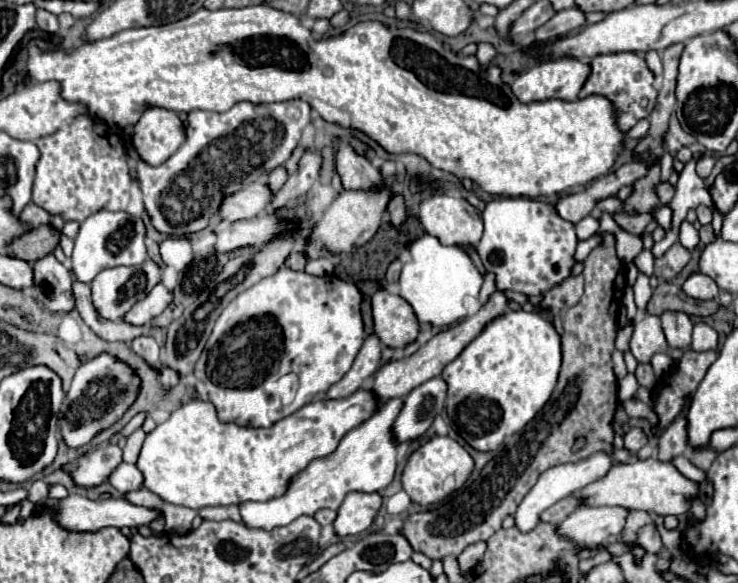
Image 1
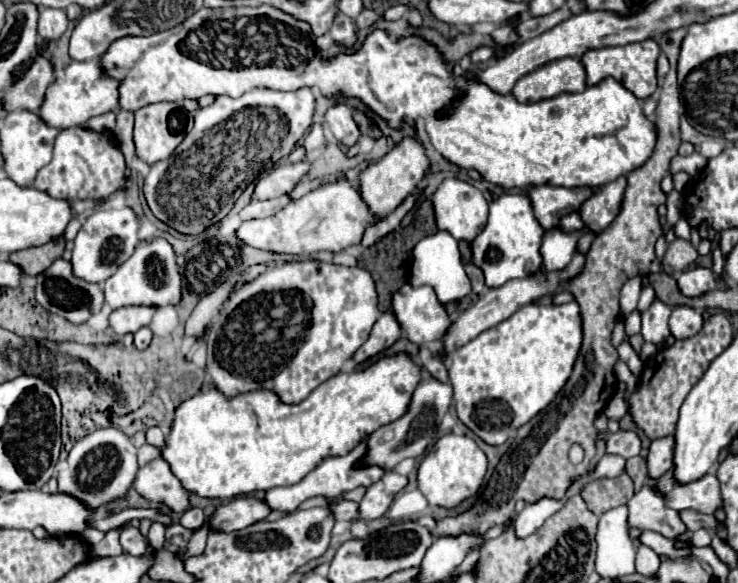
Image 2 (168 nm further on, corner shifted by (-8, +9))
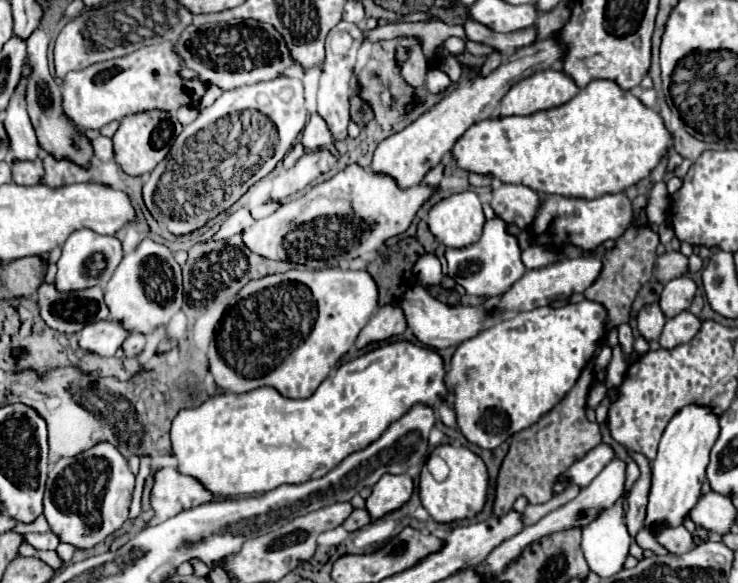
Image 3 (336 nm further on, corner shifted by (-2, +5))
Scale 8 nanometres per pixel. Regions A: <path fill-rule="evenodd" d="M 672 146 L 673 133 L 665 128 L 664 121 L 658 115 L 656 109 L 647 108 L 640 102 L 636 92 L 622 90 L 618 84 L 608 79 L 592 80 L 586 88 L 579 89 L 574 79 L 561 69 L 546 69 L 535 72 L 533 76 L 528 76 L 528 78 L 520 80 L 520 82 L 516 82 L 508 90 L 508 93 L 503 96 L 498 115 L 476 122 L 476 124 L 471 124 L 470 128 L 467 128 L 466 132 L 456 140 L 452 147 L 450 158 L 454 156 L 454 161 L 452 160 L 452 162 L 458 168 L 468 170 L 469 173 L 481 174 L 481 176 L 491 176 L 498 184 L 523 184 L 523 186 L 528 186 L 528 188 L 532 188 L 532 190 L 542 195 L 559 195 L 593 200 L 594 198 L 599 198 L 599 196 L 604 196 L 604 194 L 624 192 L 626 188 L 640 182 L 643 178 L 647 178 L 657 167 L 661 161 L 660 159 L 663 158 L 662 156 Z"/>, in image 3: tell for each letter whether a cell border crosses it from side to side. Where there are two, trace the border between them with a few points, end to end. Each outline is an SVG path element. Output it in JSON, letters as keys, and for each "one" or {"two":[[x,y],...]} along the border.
{"A":{"two":[[579,89],[564,103],[559,103],[547,109],[534,111],[526,115],[498,115]]}}

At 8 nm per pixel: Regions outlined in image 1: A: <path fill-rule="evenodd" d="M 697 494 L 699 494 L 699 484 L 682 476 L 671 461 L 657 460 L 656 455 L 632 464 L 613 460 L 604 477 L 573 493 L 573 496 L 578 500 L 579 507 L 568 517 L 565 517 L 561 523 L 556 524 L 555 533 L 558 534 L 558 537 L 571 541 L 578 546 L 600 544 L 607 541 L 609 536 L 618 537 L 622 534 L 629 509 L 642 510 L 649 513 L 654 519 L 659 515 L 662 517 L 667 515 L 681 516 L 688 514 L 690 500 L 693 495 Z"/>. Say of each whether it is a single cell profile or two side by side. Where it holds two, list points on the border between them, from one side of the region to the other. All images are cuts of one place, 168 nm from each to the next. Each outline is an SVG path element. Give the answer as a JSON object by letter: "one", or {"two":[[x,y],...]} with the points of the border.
{"A":{"two":[[579,506],[619,505],[628,509]]}}

